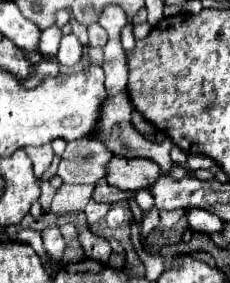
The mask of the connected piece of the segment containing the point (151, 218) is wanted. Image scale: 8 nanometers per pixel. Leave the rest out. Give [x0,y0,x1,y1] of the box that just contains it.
[140,207,159,235]

